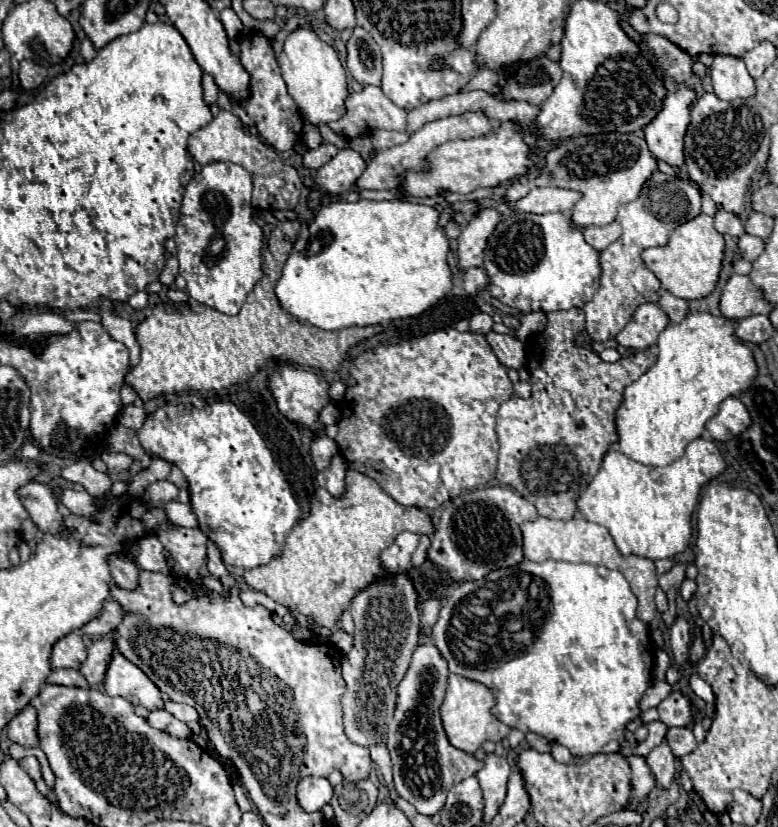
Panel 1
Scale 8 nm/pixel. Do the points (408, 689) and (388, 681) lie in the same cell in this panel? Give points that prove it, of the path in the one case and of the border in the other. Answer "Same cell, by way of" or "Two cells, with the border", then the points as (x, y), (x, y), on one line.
Two cells, with the border (385, 742), (389, 722), (393, 719), (395, 713), (398, 685), (404, 679), (404, 675), (410, 666), (414, 649), (419, 644)

